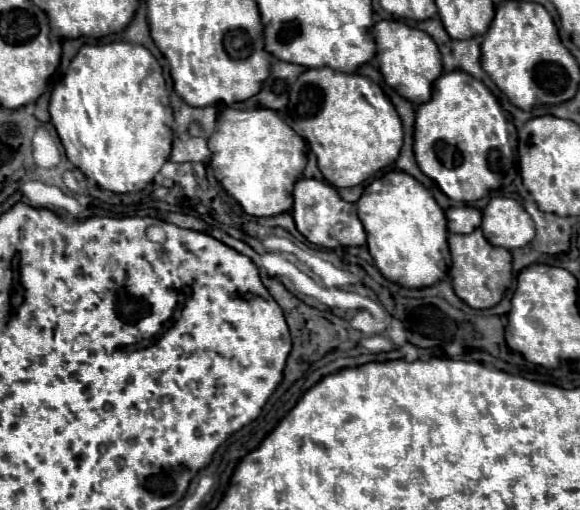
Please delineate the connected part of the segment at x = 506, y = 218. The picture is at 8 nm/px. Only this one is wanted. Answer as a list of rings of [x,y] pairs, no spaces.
[[[495,196],[483,210],[481,230],[493,246],[507,250],[527,246],[535,238],[535,224],[525,208],[513,200]]]

